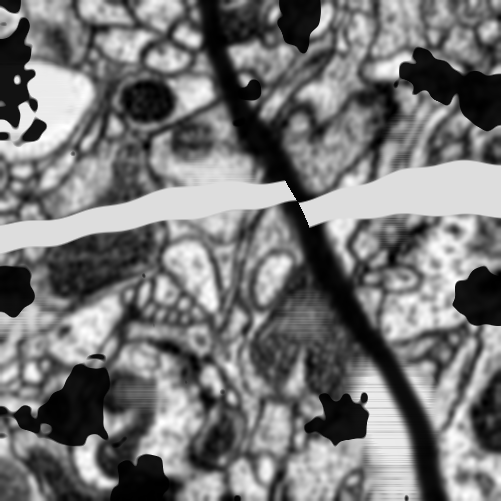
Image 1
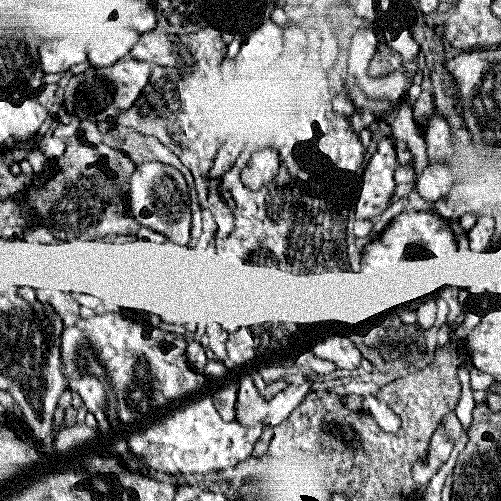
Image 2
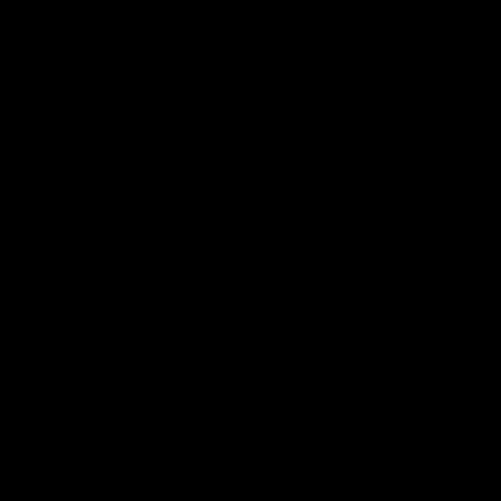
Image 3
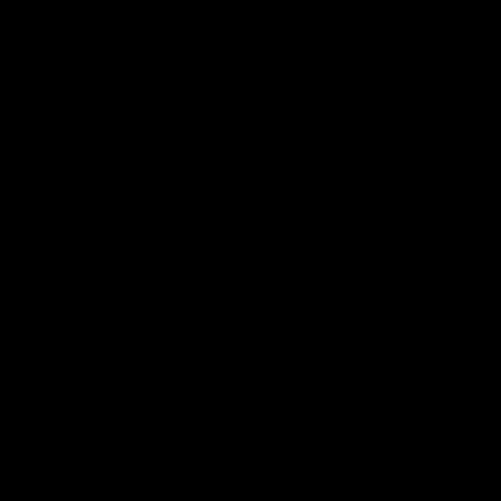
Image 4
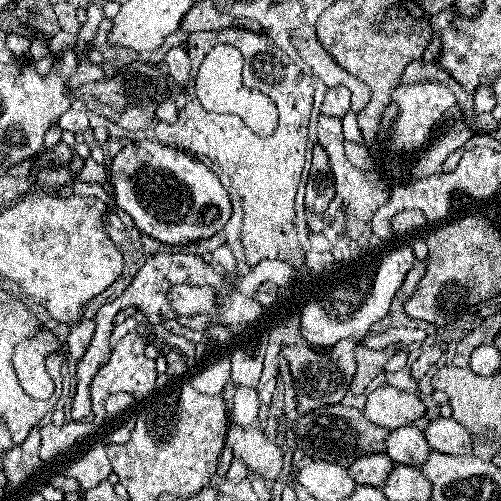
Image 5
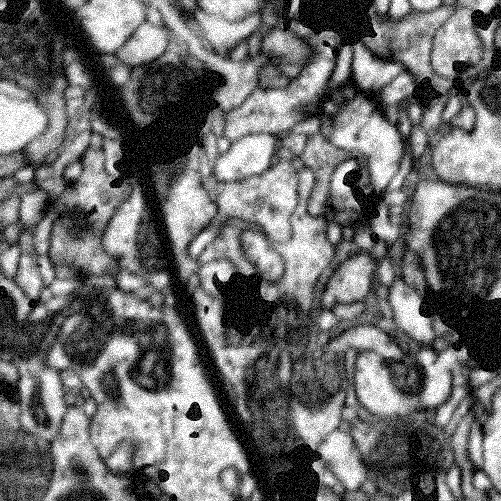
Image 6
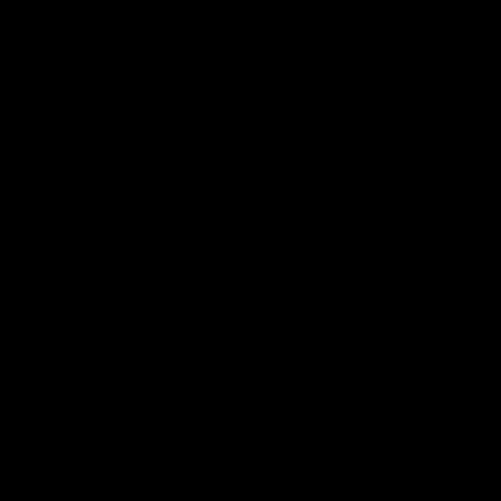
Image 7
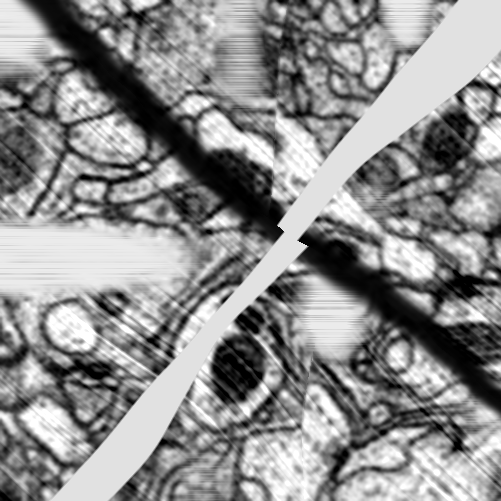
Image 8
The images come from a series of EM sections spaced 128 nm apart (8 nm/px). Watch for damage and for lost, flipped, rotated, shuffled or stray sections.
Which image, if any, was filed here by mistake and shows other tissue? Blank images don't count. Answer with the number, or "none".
none

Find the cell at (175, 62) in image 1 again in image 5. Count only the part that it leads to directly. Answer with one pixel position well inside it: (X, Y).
(404, 445)

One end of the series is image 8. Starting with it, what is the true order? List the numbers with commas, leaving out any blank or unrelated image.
8, 5, 6, 2, 1

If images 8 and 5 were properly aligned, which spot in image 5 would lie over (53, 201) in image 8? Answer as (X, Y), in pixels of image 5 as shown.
(334, 67)

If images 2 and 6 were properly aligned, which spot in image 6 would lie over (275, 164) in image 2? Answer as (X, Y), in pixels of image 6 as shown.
(245, 262)

